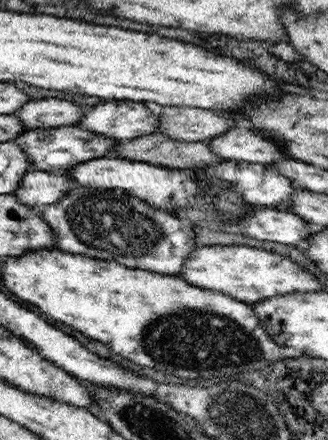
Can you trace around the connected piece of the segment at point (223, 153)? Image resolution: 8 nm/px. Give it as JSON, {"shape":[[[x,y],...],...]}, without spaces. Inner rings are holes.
{"shape":[[[231,129],[207,142],[211,151],[225,160],[271,165],[287,158],[275,141],[255,135],[251,129]]]}

